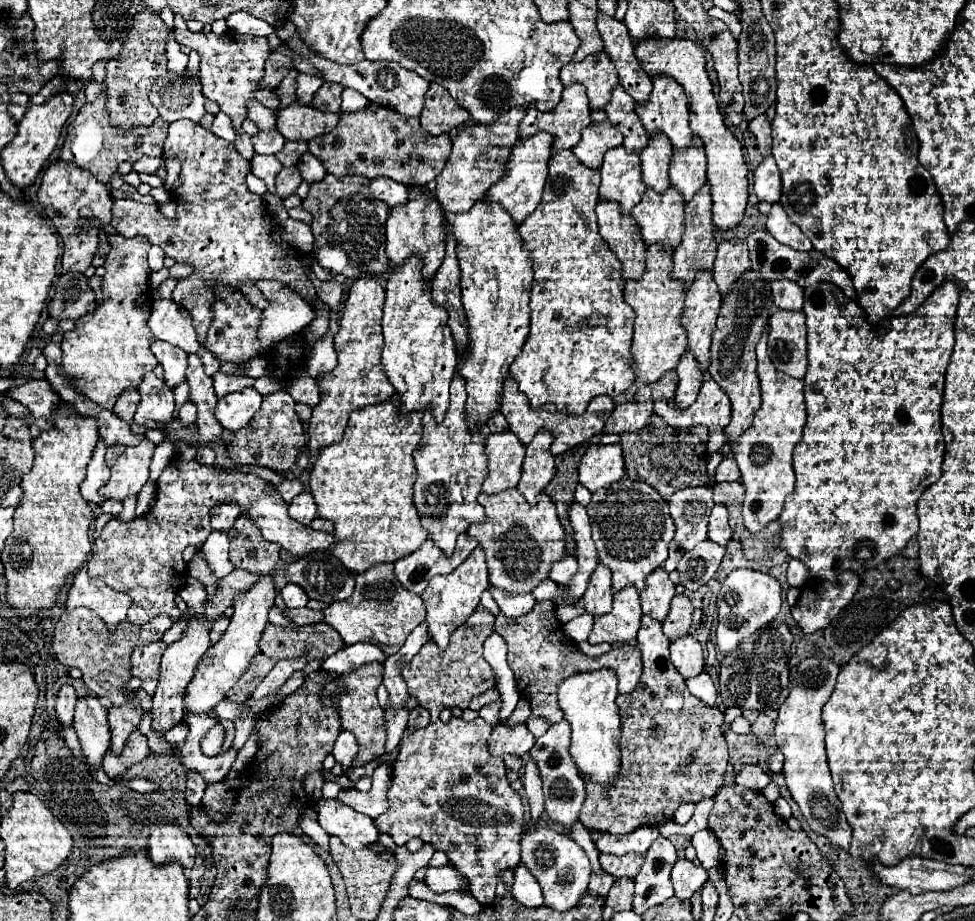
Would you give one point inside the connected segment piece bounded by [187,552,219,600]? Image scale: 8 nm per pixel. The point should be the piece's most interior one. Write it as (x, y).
(197, 567)

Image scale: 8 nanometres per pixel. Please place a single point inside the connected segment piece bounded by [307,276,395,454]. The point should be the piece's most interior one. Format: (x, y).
(357, 381)

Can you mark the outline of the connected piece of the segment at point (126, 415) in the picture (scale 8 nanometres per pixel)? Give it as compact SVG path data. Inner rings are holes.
M127 388L115 402L113 406L113 412L117 416L121 416L123 420L131 422L133 416L135 416L135 410L137 410L137 404L139 404L139 390L137 388Z

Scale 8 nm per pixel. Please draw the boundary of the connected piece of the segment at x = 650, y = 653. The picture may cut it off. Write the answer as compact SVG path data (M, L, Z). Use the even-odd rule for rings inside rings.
M651 616L641 618L641 628L637 634L637 648L643 654L643 674L637 688L629 694L617 696L617 706L621 714L621 776L619 784L611 792L597 794L595 784L587 786L587 800L581 810L581 822L587 828L609 832L609 834L629 834L639 826L659 826L673 818L675 810L683 802L699 802L703 798L715 798L725 782L725 772L729 764L727 744L723 740L723 712L707 708L701 700L695 700L687 690L685 678L677 672L669 660L669 640L661 630L661 622L651 620Z

